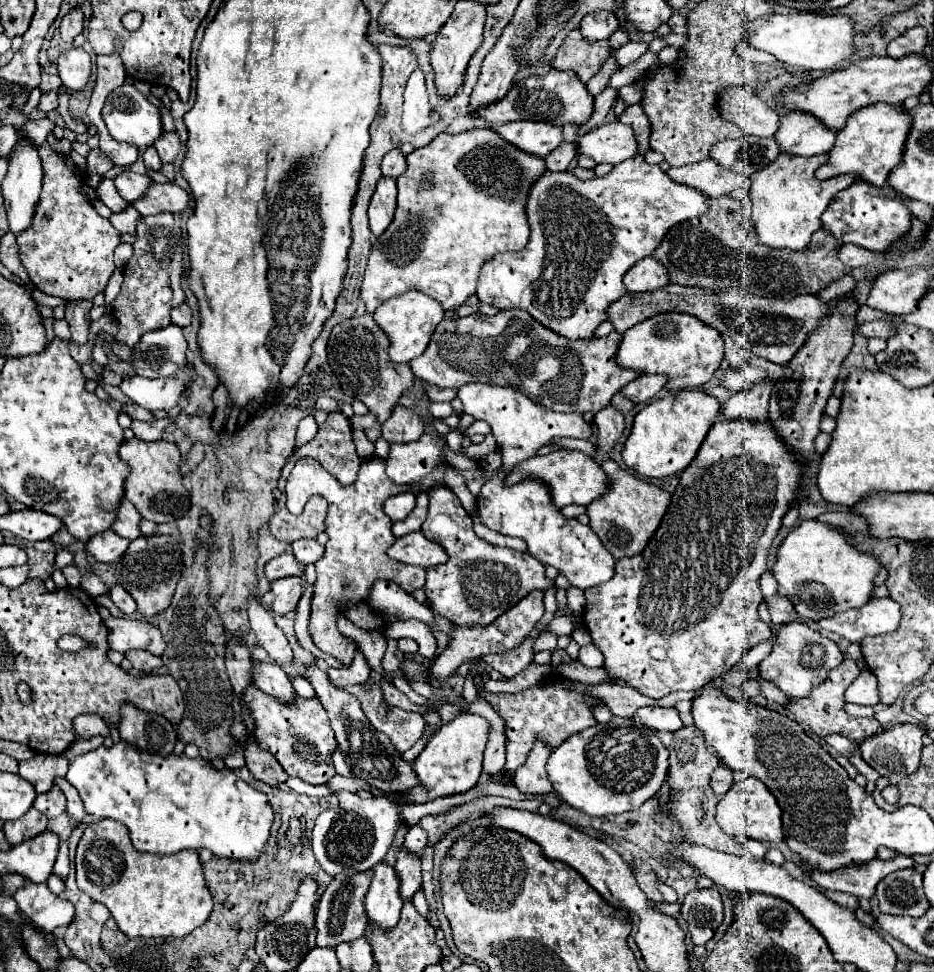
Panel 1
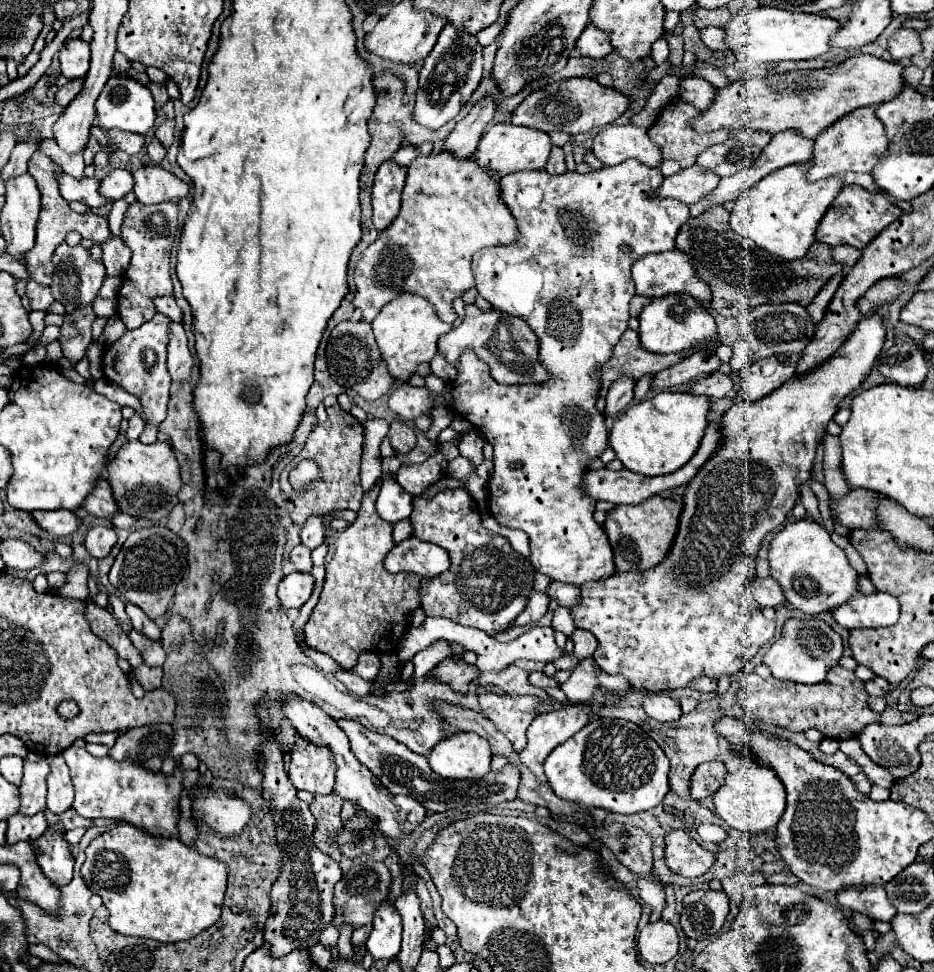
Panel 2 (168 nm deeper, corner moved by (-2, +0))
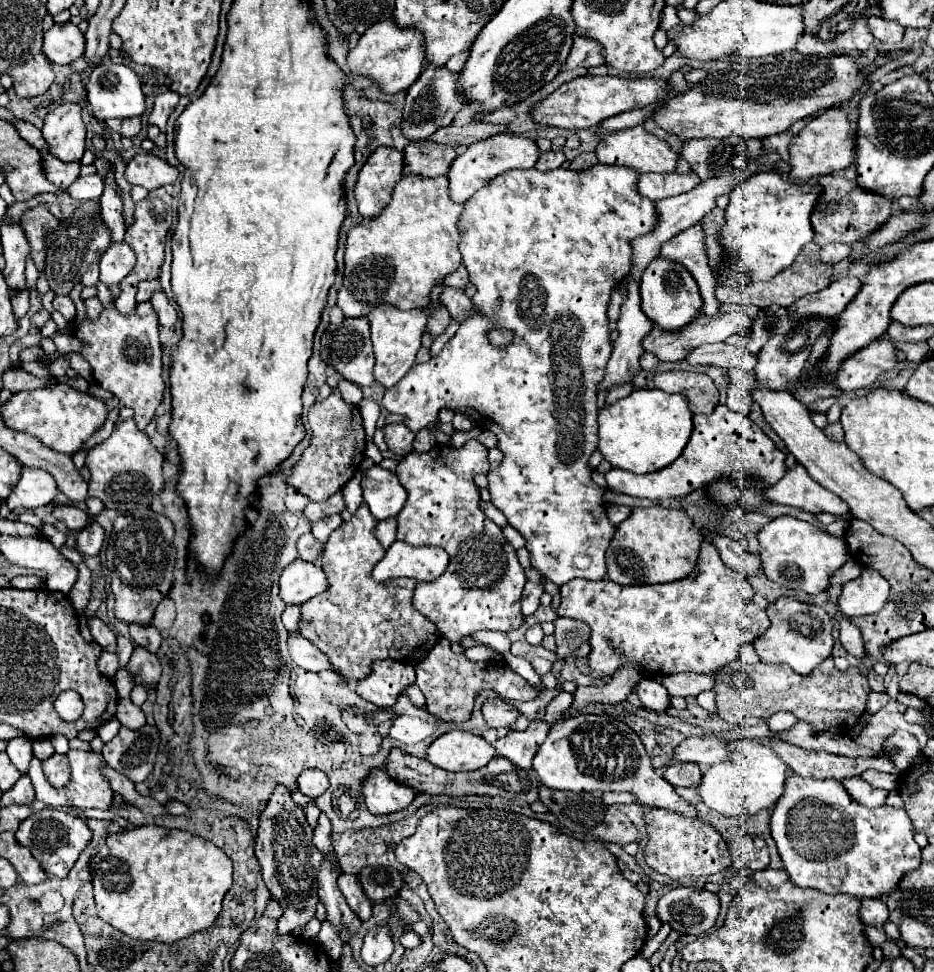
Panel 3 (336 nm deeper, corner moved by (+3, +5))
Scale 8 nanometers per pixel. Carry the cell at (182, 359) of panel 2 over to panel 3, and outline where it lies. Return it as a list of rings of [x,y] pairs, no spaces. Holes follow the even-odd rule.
[[[154,292],[152,298],[150,298],[150,302],[152,302],[152,306],[154,306],[154,310],[156,310],[158,318],[160,318],[160,324],[166,326],[166,328],[172,328],[178,316],[176,316],[174,306],[168,302],[166,294],[164,292]]]

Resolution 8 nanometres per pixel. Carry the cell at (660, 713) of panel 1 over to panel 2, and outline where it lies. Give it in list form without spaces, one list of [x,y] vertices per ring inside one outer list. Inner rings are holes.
[[[659,693],[659,695],[645,695],[643,709],[647,717],[659,721],[659,723],[671,723],[681,717],[681,707],[671,697]]]

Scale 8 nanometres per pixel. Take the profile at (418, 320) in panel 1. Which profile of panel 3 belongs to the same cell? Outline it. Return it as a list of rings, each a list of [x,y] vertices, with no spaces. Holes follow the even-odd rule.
[[[384,304],[368,314],[368,322],[370,322],[370,330],[372,330],[372,344],[374,344],[374,356],[376,356],[374,378],[384,388],[392,388],[414,366],[416,352],[422,346],[420,340],[422,340],[422,334],[426,330],[428,312],[426,310],[404,312],[404,310],[390,306],[390,304]]]

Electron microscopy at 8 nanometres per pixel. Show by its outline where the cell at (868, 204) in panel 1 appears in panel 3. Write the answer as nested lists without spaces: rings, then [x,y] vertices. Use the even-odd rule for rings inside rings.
[[[840,174],[820,176],[820,198],[812,210],[812,230],[814,230],[814,242],[818,246],[830,244],[830,242],[842,242],[852,244],[856,240],[866,238],[874,230],[878,230],[892,214],[892,202],[888,198],[882,198],[878,194],[870,194],[862,188],[858,188],[850,178]]]

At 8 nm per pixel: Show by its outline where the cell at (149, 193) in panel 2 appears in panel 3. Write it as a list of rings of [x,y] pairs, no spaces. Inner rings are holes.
[[[150,152],[136,154],[126,166],[126,180],[136,186],[142,186],[146,190],[154,190],[154,188],[172,184],[178,176],[180,176],[178,168],[170,166],[166,160],[150,154]]]

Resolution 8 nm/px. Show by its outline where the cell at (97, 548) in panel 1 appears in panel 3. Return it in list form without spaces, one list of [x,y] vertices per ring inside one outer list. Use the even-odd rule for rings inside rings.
[[[90,522],[76,540],[76,550],[82,556],[96,556],[104,542],[104,528],[98,522]]]

